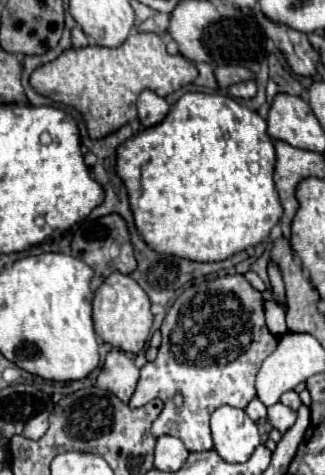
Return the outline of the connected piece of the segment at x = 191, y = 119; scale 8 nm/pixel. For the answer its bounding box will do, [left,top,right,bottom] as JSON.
[117,92,283,262]

